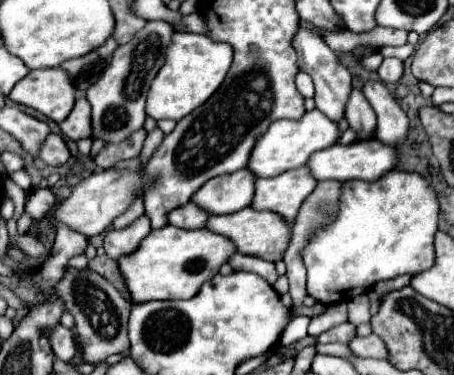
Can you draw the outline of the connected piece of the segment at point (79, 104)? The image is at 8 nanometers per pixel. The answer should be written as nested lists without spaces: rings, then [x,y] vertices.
[[[79,97],[75,101],[73,111],[69,113],[69,117],[65,121],[59,123],[59,127],[61,127],[63,135],[69,137],[71,141],[91,137],[91,133],[89,133],[89,103],[85,101],[85,97]]]

